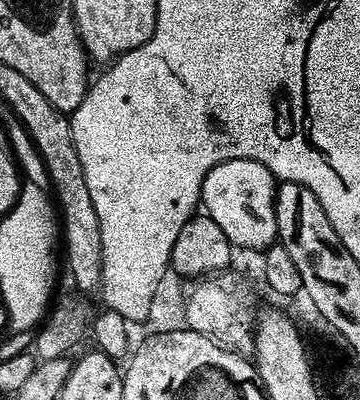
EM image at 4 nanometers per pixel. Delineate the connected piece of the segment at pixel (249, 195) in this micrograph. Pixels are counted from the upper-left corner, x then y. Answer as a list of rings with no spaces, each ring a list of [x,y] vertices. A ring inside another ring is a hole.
[[[233,158],[211,169],[203,181],[201,190],[201,205],[210,219],[213,219],[219,229],[229,239],[232,246],[243,249],[268,250],[277,240],[278,223],[275,217],[274,201],[276,199],[277,179],[261,162],[247,158]]]

